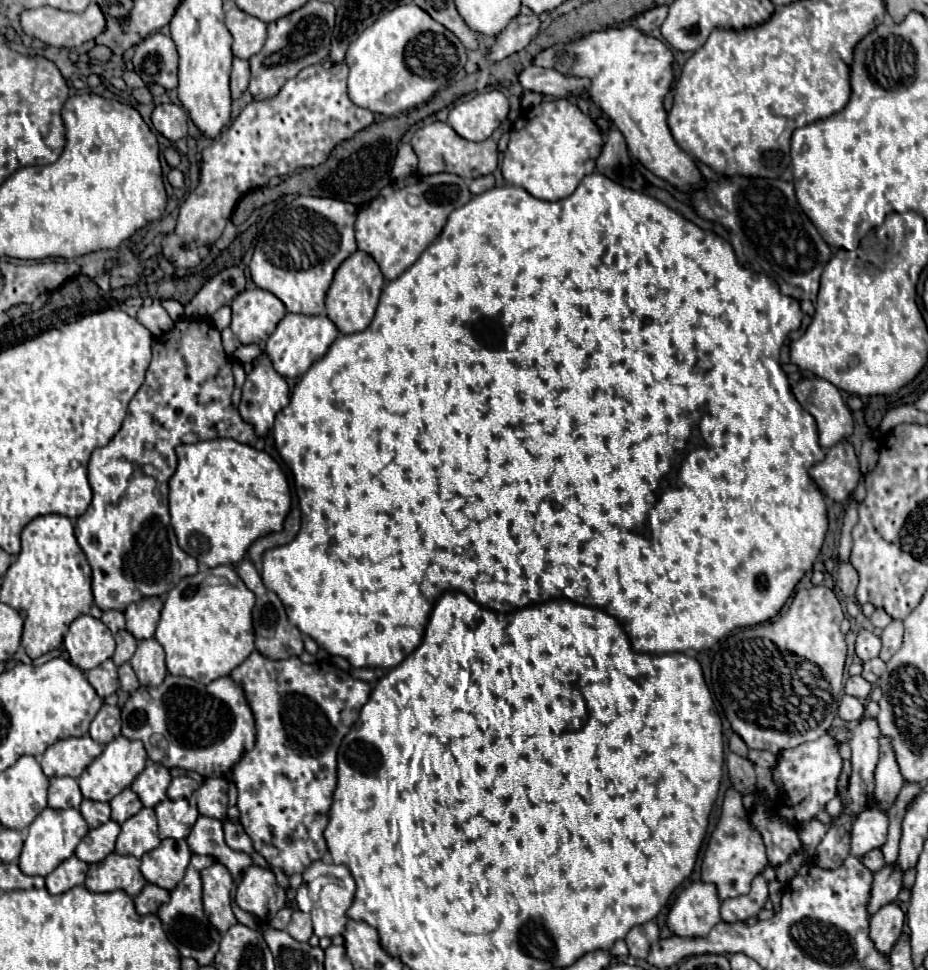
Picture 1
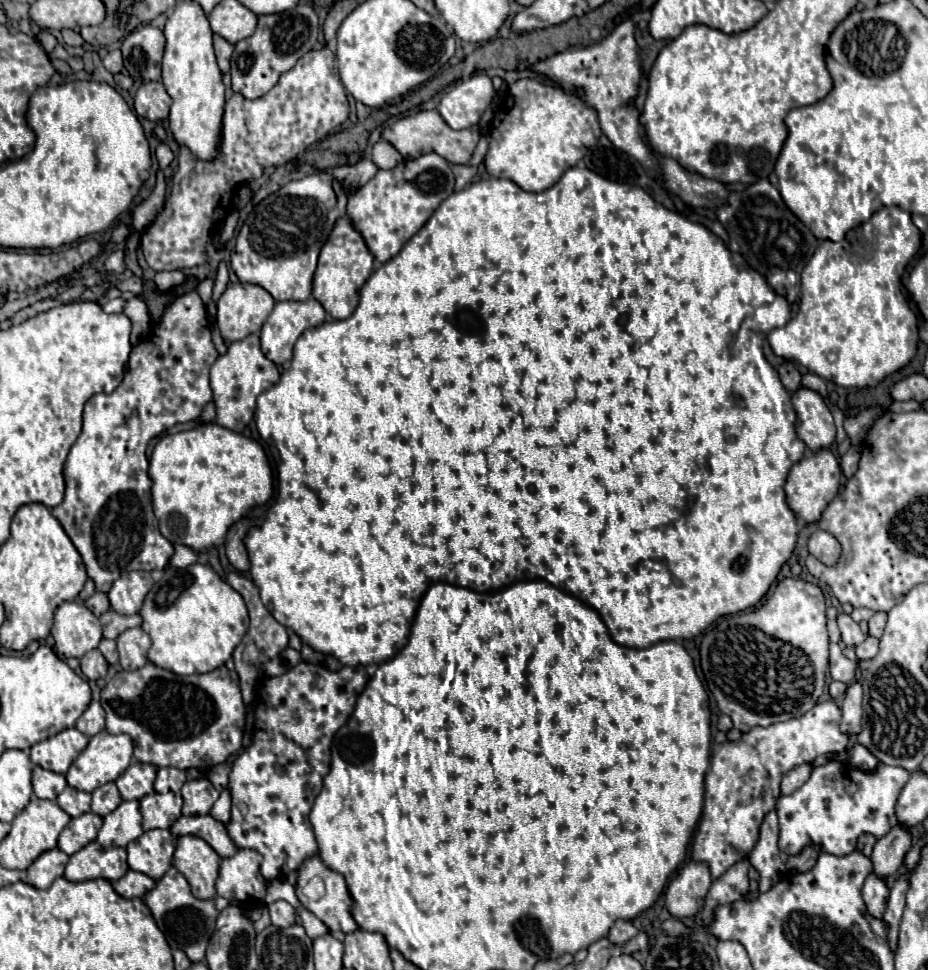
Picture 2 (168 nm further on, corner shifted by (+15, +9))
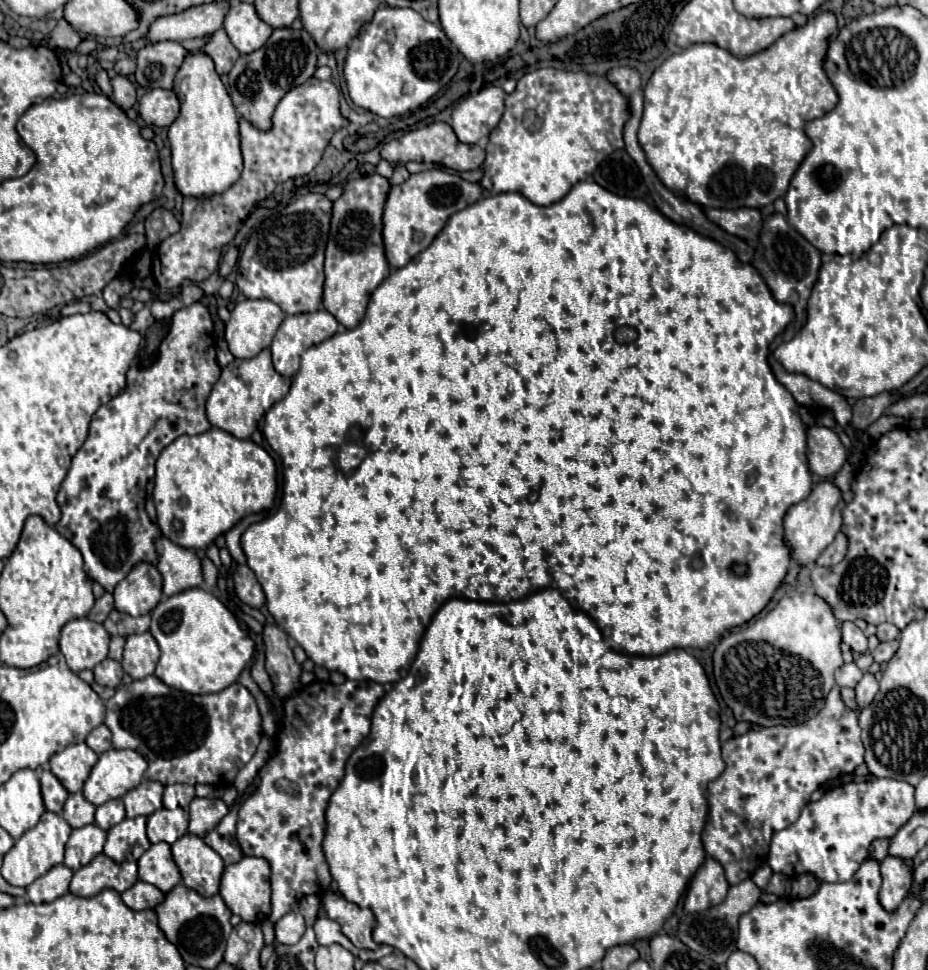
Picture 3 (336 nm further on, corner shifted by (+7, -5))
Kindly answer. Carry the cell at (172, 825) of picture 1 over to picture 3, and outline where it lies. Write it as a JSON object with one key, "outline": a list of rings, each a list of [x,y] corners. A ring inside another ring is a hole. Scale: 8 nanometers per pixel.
{"outline":[[[178,806],[176,810],[156,810],[148,816],[148,838],[152,844],[168,842],[174,844],[188,832],[188,814]]]}

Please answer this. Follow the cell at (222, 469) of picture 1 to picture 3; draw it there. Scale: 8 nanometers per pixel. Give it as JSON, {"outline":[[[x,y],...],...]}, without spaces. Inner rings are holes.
{"outline":[[[212,428],[198,436],[180,436],[166,446],[156,462],[154,504],[162,534],[188,550],[206,550],[218,536],[234,528],[246,514],[258,514],[272,506],[276,494],[276,464],[272,456],[252,440],[238,440],[232,434]]]}

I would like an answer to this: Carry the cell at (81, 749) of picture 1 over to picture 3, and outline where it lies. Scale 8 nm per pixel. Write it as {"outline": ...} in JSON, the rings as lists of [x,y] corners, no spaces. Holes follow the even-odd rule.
{"outline":[[[72,744],[50,758],[50,772],[62,782],[68,792],[80,792],[98,754],[86,744]]]}

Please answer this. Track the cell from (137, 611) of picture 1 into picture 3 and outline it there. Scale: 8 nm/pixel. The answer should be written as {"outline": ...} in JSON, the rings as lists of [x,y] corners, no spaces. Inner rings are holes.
{"outline":[[[136,566],[114,590],[116,610],[128,616],[150,614],[162,598],[162,576],[156,566]]]}

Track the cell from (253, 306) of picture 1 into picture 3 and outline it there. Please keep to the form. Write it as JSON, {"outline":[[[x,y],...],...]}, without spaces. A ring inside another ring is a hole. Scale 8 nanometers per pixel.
{"outline":[[[242,300],[230,312],[226,324],[226,342],[236,358],[252,358],[268,348],[284,312],[270,300]]]}

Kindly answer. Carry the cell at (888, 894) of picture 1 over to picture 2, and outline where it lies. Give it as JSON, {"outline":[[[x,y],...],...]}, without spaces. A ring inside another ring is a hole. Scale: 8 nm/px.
{"outline":[[[896,824],[886,836],[878,838],[874,846],[874,852],[870,856],[874,864],[874,874],[878,874],[880,878],[896,874],[904,864],[904,856],[910,850],[910,846],[912,846],[910,828]]]}

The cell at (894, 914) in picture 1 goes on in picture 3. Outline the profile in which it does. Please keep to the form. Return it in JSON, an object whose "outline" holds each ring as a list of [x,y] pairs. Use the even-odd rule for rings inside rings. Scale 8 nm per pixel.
{"outline":[[[888,856],[880,864],[880,874],[882,874],[880,904],[886,912],[892,912],[906,898],[910,884],[912,884],[912,872],[910,872],[910,866],[904,860]]]}

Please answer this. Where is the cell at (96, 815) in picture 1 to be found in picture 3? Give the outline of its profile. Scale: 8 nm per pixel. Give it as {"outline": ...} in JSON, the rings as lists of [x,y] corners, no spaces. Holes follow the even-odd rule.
{"outline":[[[76,792],[76,794],[68,796],[62,816],[72,828],[82,828],[82,826],[94,822],[94,812],[96,812],[96,806],[90,804],[88,800],[84,800],[82,792]]]}

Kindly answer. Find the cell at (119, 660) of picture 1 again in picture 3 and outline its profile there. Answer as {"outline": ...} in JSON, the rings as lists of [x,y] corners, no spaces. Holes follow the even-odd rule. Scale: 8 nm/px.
{"outline":[[[112,610],[112,614],[106,618],[104,628],[110,636],[130,636],[130,634],[142,634],[146,632],[150,626],[148,616],[140,616],[140,618],[130,618],[128,614],[120,614],[118,610]]]}

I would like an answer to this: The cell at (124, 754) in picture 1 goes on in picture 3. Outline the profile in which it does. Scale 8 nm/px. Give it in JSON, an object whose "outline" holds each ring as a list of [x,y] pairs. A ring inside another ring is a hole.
{"outline":[[[108,750],[94,764],[82,794],[94,806],[112,798],[122,798],[128,790],[136,788],[144,776],[146,760],[136,750]]]}

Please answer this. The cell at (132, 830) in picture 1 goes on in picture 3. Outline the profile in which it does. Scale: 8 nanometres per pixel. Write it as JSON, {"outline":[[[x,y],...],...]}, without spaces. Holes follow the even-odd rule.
{"outline":[[[126,818],[124,822],[108,830],[108,840],[104,844],[104,854],[114,862],[138,860],[150,848],[146,836],[146,818]]]}

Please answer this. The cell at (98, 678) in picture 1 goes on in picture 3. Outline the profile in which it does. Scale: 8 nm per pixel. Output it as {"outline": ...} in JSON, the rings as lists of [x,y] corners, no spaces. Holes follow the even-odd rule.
{"outline":[[[110,658],[102,660],[102,662],[94,668],[94,680],[96,680],[96,684],[108,686],[108,688],[116,688],[116,686],[120,684],[120,680],[122,680],[122,674],[124,674],[124,672],[122,672],[120,662],[110,660]]]}

